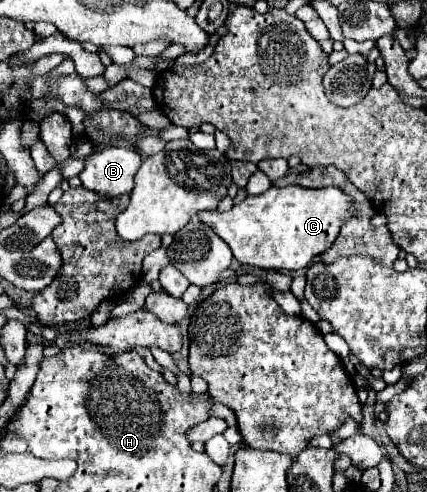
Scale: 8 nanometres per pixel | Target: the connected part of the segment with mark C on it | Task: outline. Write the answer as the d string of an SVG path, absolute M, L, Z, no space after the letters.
M300 185L270 187L262 195L248 195L230 211L200 211L198 219L226 241L234 257L260 269L296 271L326 251L340 233L342 221L350 213L350 197L336 187L304 189Z

